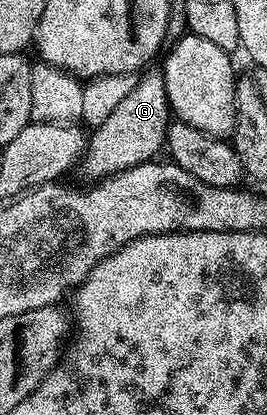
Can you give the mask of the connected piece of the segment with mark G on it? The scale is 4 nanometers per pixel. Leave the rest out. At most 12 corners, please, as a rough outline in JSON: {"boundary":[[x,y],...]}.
{"boundary":[[142,72],[92,130],[94,178],[154,160],[171,120],[165,75]]}

